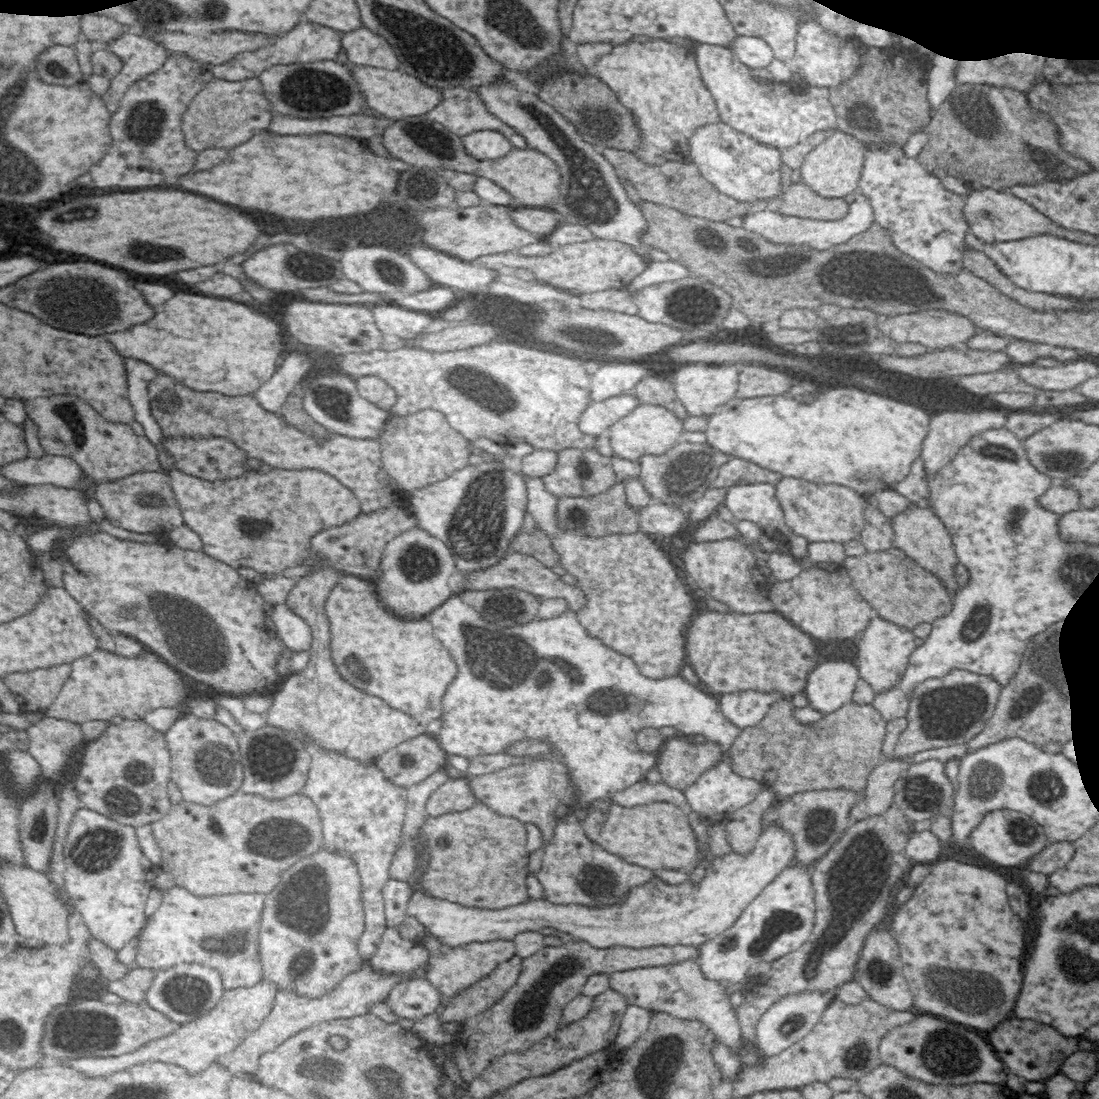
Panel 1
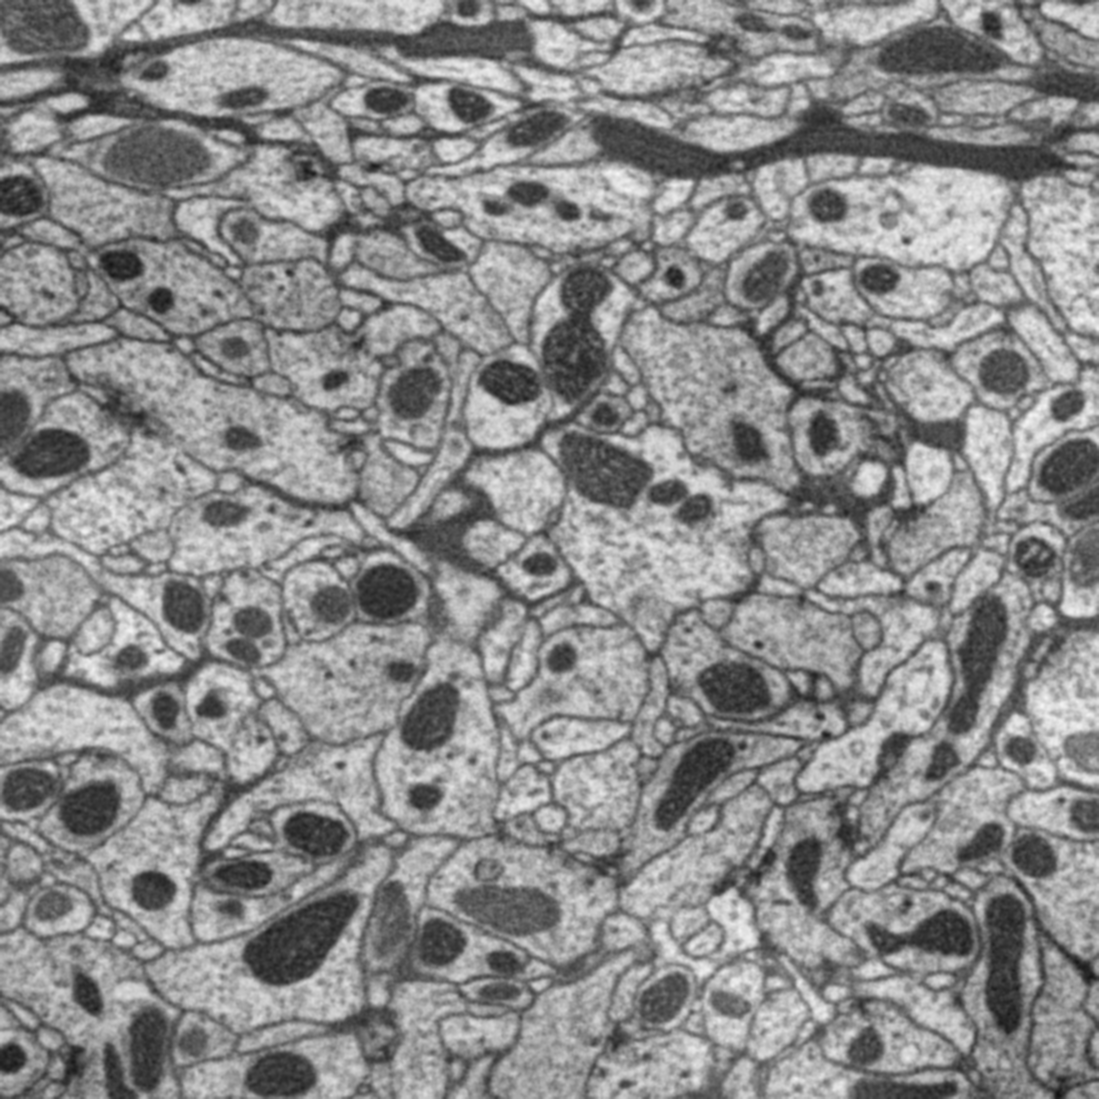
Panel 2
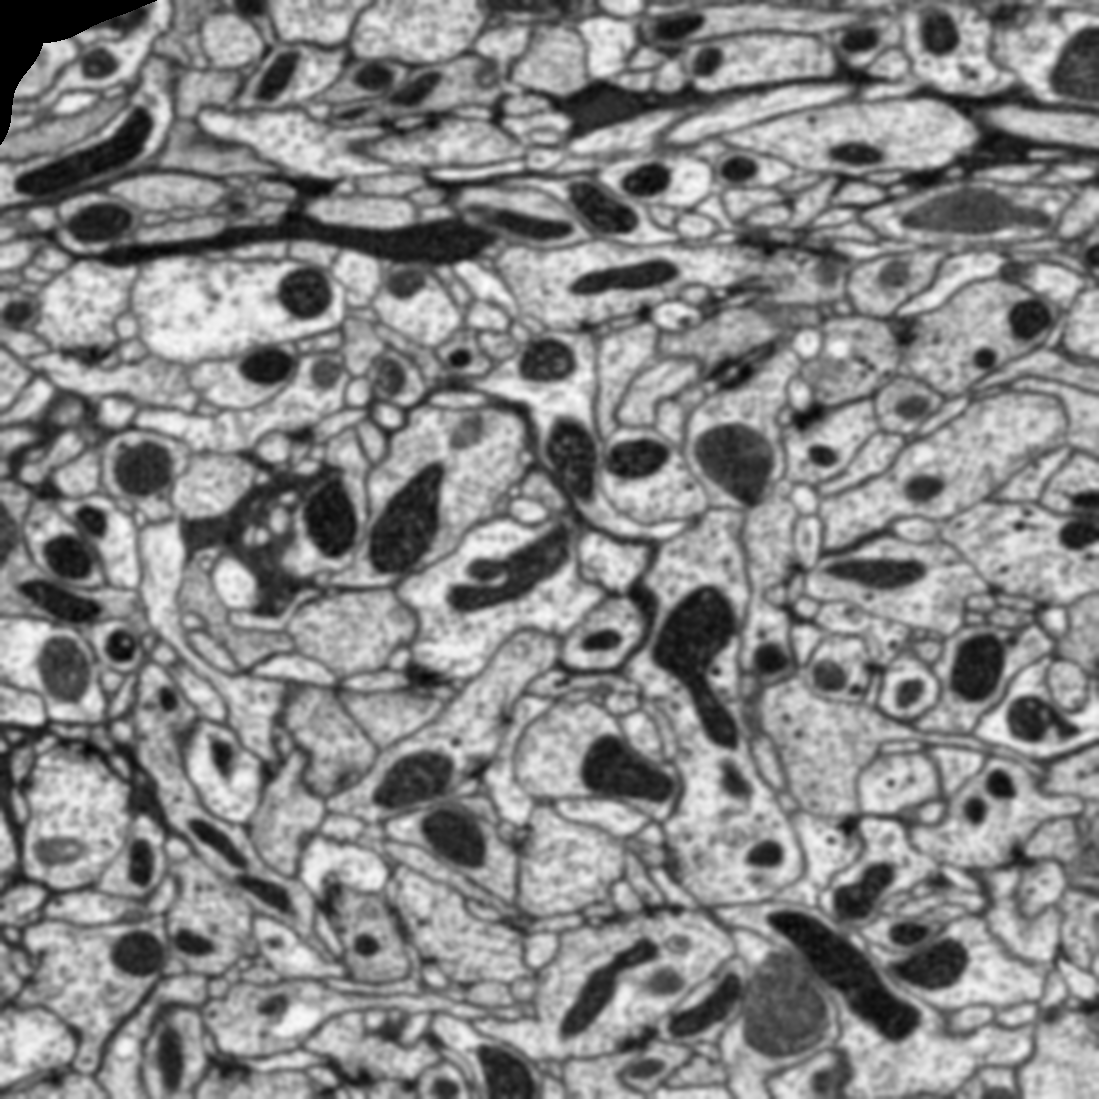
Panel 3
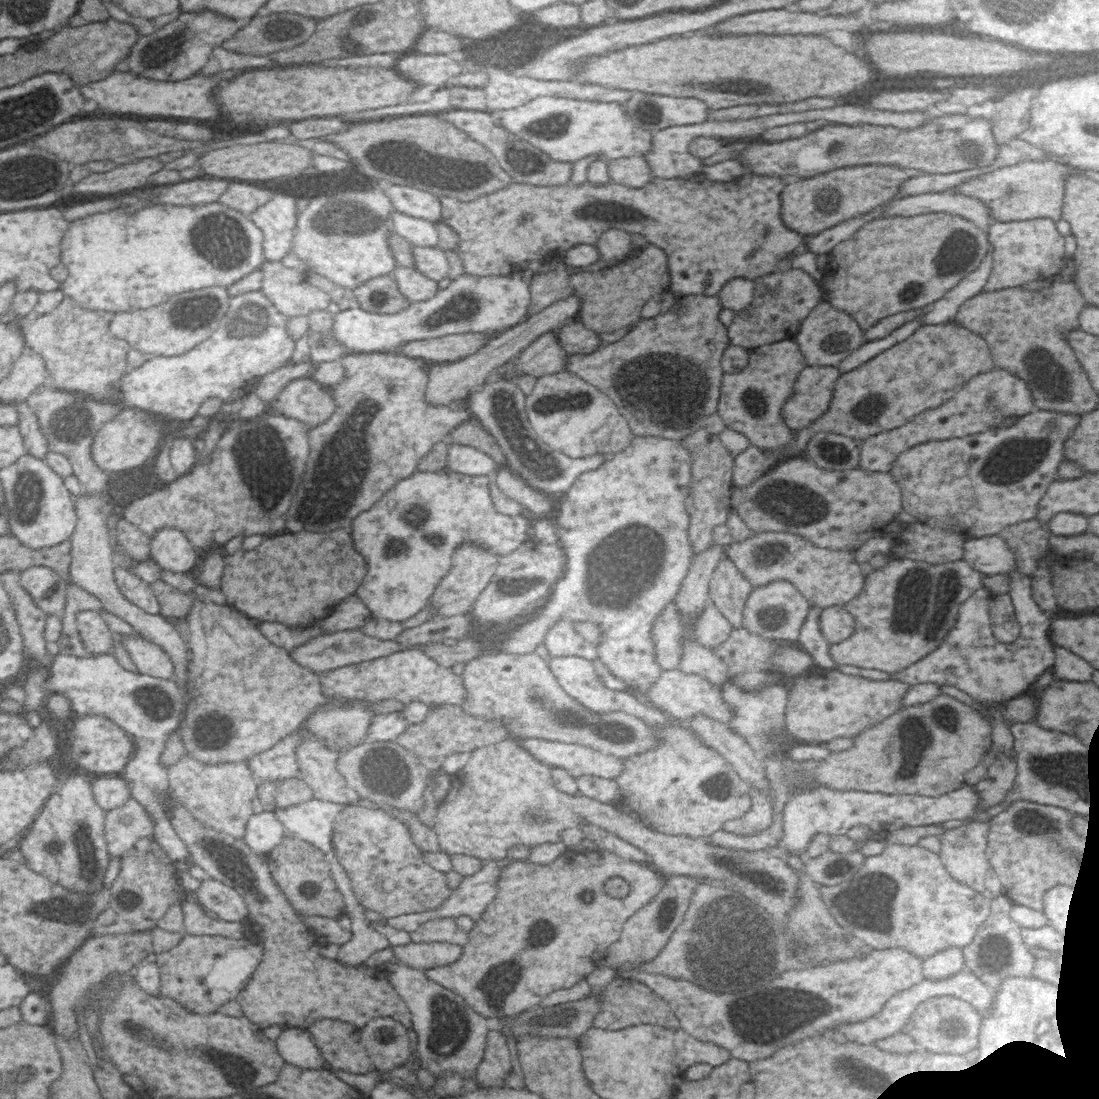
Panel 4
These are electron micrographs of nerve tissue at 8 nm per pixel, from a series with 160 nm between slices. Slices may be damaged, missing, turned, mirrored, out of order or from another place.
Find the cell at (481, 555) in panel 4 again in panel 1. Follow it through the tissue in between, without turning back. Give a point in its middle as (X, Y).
(575, 872)

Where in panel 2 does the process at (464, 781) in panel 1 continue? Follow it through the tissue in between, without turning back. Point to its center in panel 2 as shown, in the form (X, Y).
(562, 616)

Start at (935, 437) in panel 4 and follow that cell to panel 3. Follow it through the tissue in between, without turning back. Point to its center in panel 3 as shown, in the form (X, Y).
(1028, 487)

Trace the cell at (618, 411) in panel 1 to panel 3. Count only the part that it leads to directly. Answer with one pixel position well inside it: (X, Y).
(481, 316)

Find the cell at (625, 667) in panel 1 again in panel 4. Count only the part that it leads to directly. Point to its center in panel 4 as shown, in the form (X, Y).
(409, 539)

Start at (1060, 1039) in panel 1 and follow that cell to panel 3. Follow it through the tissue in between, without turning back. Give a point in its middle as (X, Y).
(28, 897)

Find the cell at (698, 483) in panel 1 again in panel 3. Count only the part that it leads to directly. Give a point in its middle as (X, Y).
(397, 380)

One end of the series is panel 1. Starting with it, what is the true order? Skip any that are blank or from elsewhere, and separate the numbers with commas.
1, 2, 3, 4

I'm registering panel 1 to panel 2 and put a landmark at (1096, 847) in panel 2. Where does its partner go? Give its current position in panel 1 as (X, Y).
(946, 1084)

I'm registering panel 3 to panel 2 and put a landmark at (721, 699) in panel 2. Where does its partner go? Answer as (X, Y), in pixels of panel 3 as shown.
(435, 781)

